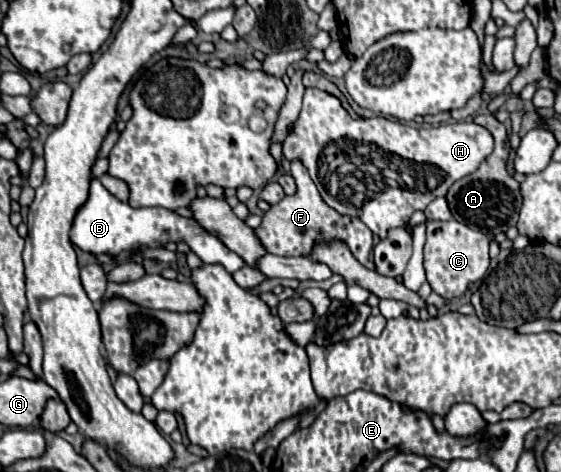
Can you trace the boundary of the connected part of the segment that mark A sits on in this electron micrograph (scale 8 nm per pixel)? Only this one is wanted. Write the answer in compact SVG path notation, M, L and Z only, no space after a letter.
M480 114L476 116L476 120L480 126L484 126L492 138L494 138L494 150L492 154L478 166L478 170L458 182L454 182L454 186L450 186L446 200L450 202L450 210L452 216L466 224L466 226L474 226L480 232L484 232L486 236L496 236L506 232L510 226L516 226L518 222L518 212L522 206L522 194L518 190L518 182L512 178L512 174L508 172L508 154L510 154L510 144L508 144L508 136L506 136L506 128L502 126L502 122L498 122L492 114Z

